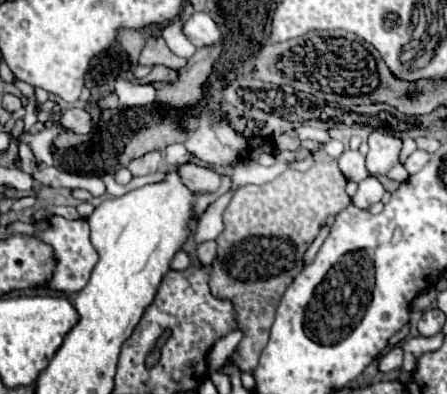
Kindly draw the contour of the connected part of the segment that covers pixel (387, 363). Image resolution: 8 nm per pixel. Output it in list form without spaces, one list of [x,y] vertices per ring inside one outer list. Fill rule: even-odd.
[[[393,347],[391,351],[387,351],[381,361],[379,361],[379,371],[381,373],[389,373],[389,371],[397,371],[403,365],[403,349],[401,347]]]

